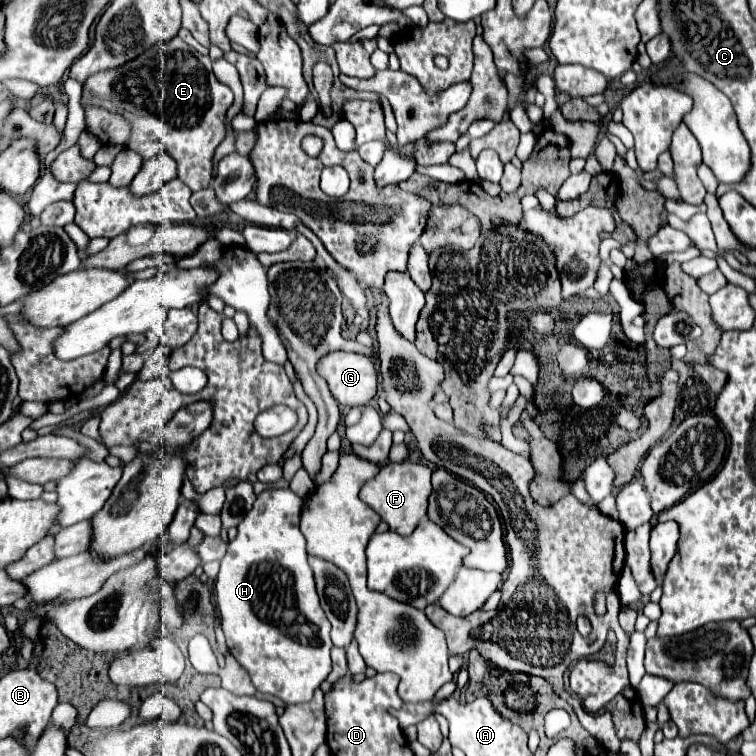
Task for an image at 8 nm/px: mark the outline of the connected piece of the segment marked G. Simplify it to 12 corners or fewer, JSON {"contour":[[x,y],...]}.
{"contour":[[360,353],[318,361],[334,399],[366,405],[378,391],[376,365]]}

